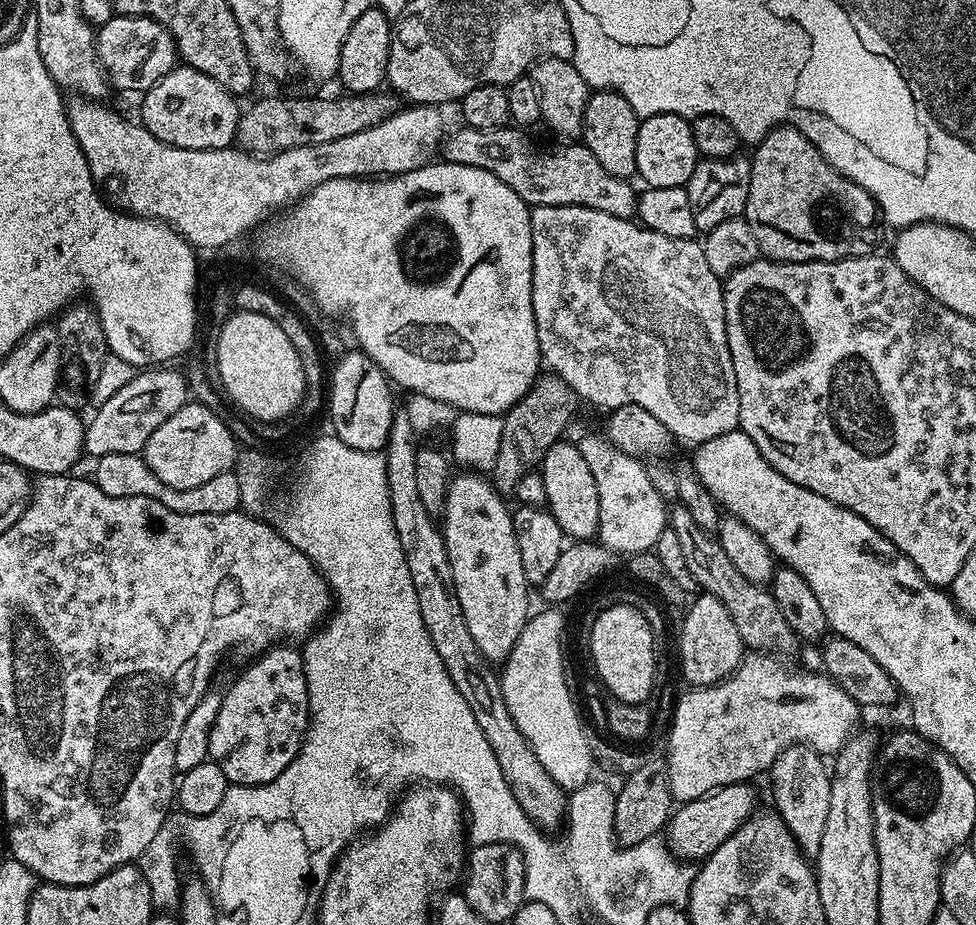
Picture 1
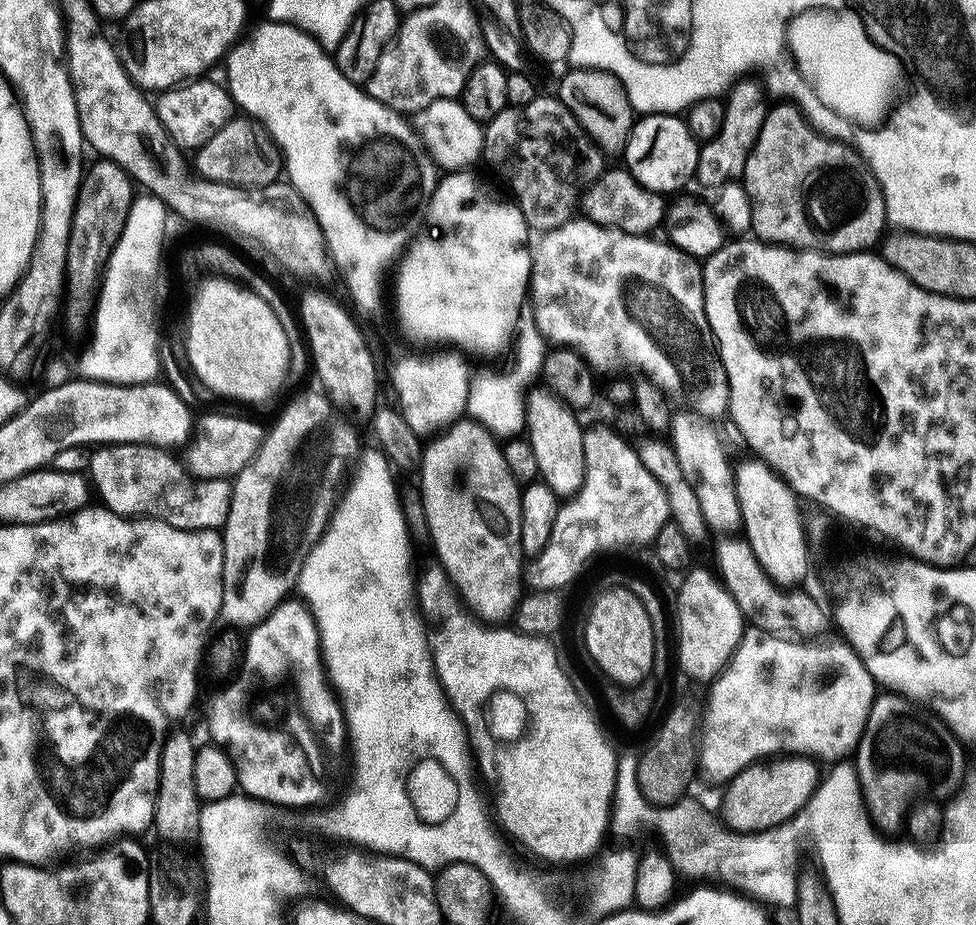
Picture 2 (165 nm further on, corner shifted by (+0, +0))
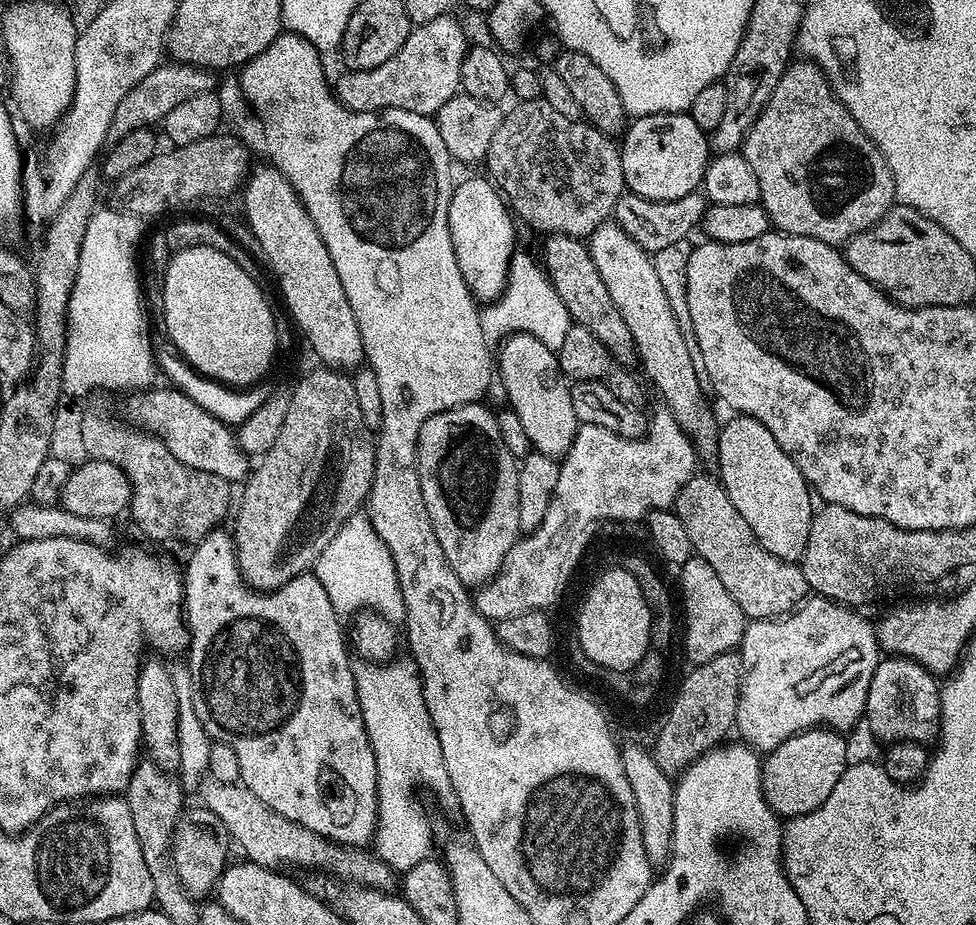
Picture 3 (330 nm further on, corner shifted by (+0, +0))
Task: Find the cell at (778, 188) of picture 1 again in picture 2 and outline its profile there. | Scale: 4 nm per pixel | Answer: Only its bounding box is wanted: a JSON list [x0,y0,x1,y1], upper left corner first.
[742,102,885,254]

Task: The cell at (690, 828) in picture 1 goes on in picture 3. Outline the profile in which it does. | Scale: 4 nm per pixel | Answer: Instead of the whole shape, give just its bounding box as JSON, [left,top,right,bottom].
[763,726,850,816]

